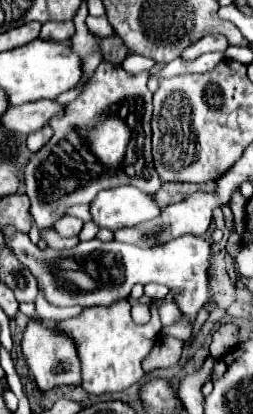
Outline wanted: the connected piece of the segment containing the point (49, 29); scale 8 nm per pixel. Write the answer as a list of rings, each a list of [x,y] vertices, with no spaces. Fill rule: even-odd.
[[[46,23],[40,29],[40,39],[52,39],[52,41],[68,41],[72,35],[72,27],[70,23]],[[60,27],[66,27],[66,33],[60,31]]]

